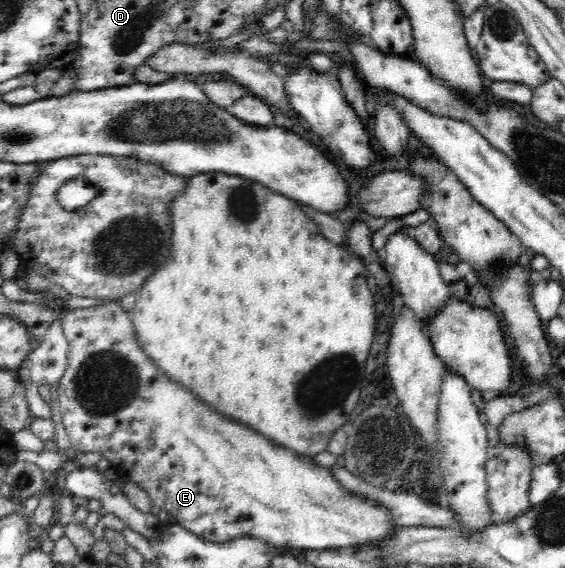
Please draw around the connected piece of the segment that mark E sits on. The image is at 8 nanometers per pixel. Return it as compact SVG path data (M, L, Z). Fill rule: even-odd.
M107 297L101 299L101 302L95 306L77 308L76 310L67 308L61 328L63 338L67 341L67 350L65 351L65 368L56 382L56 399L71 446L75 448L75 452L80 450L81 454L99 452L103 458L109 460L111 468L116 470L118 480L139 485L149 495L152 504L157 506L159 510L169 512L172 520L175 520L181 527L190 530L208 542L227 542L227 540L231 541L231 538L239 538L239 536L253 536L277 549L298 548L303 549L303 551L363 546L369 542L379 542L381 538L387 538L393 529L397 529L397 527L391 527L389 512L385 511L383 507L377 507L374 502L363 500L360 496L352 496L343 490L330 471L311 461L311 457L297 454L295 451L271 441L269 437L253 430L249 425L243 426L243 423L231 420L231 417L227 417L227 415L217 413L213 409L213 405L207 404L207 402L203 404L203 400L197 398L191 390L187 390L187 386L183 386L183 383L173 381L139 345L131 314L125 311L119 299L112 300L111 297Z

